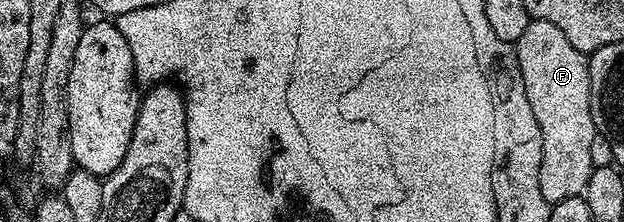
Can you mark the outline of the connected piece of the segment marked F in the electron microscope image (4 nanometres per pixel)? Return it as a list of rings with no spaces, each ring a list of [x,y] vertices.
[[[533,19],[528,23],[524,35],[520,35],[516,43],[516,52],[520,79],[524,83],[524,95],[528,95],[528,107],[532,107],[532,115],[536,115],[536,123],[540,123],[542,136],[540,191],[551,206],[564,199],[583,196],[588,187],[588,179],[595,169],[592,163],[592,139],[596,136],[590,102],[590,63],[587,54],[576,51],[576,47],[568,43],[560,27]]]

